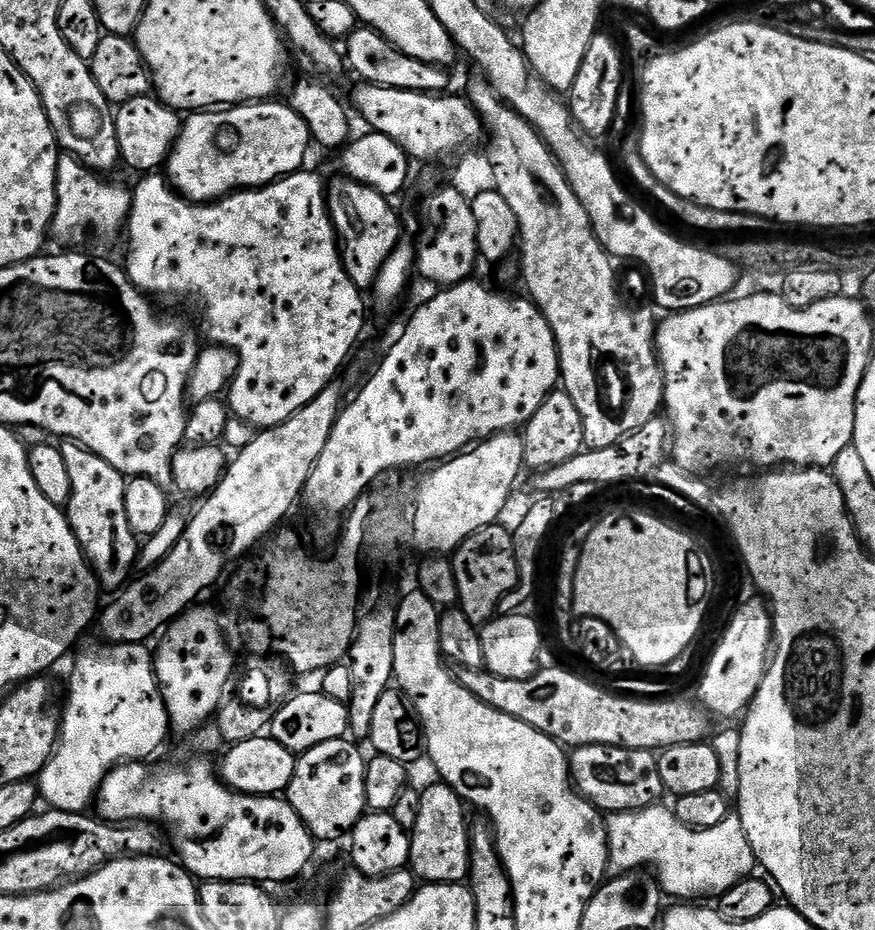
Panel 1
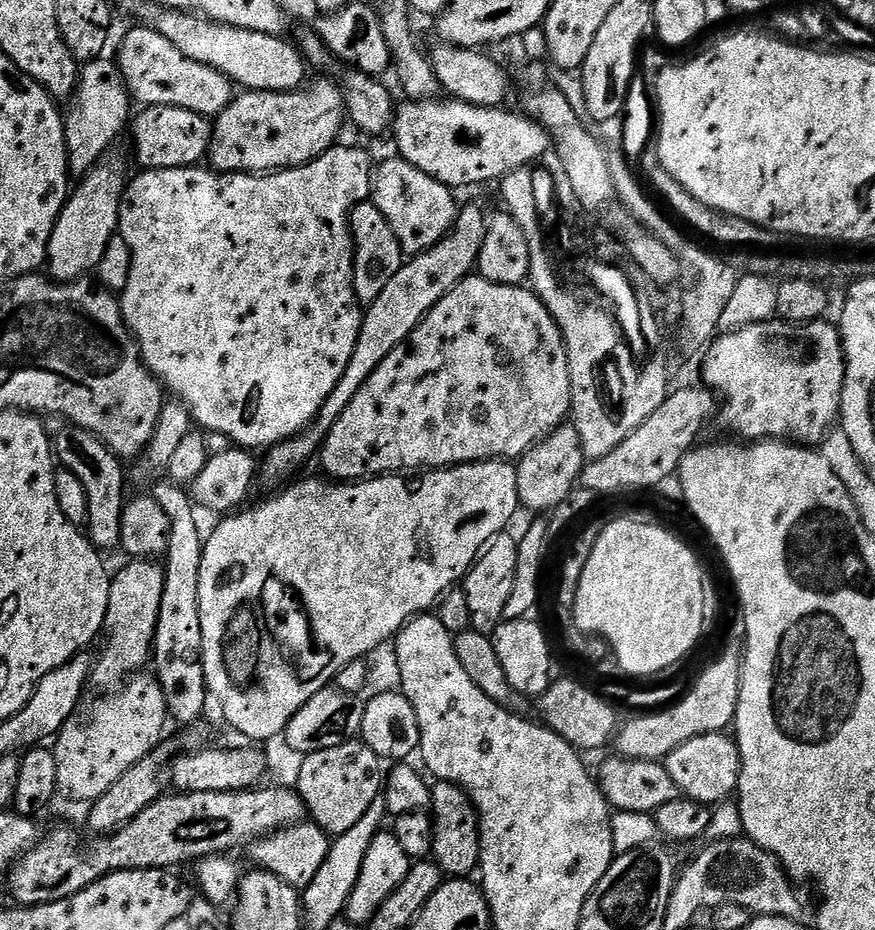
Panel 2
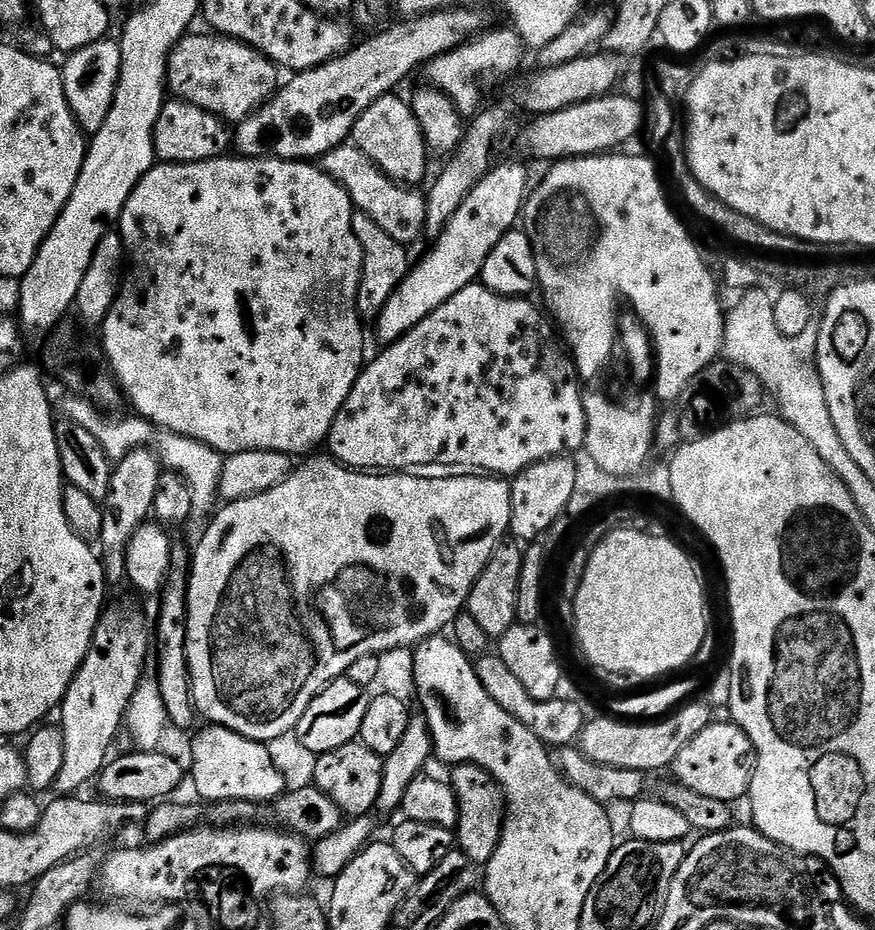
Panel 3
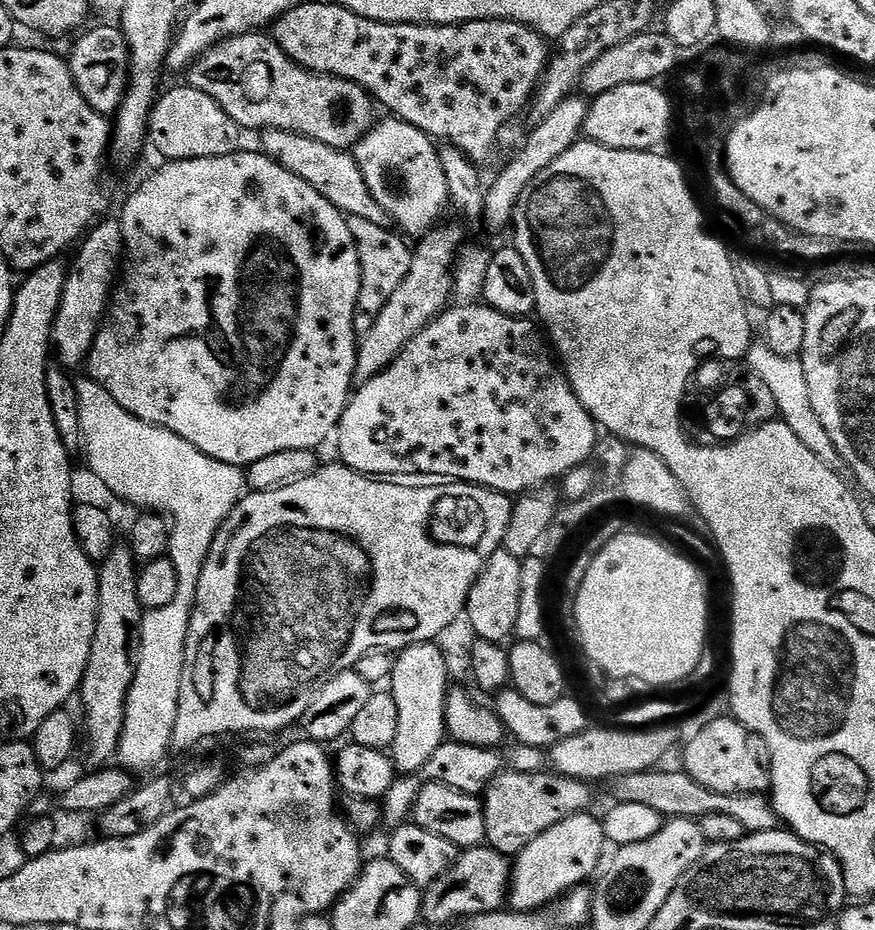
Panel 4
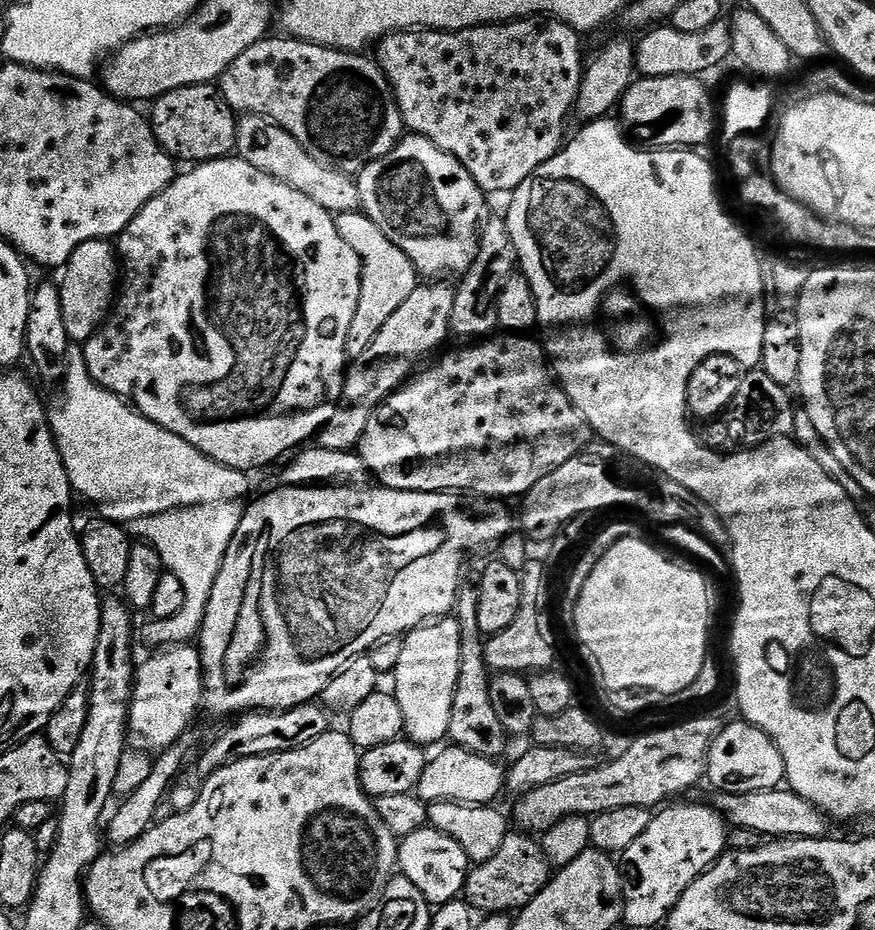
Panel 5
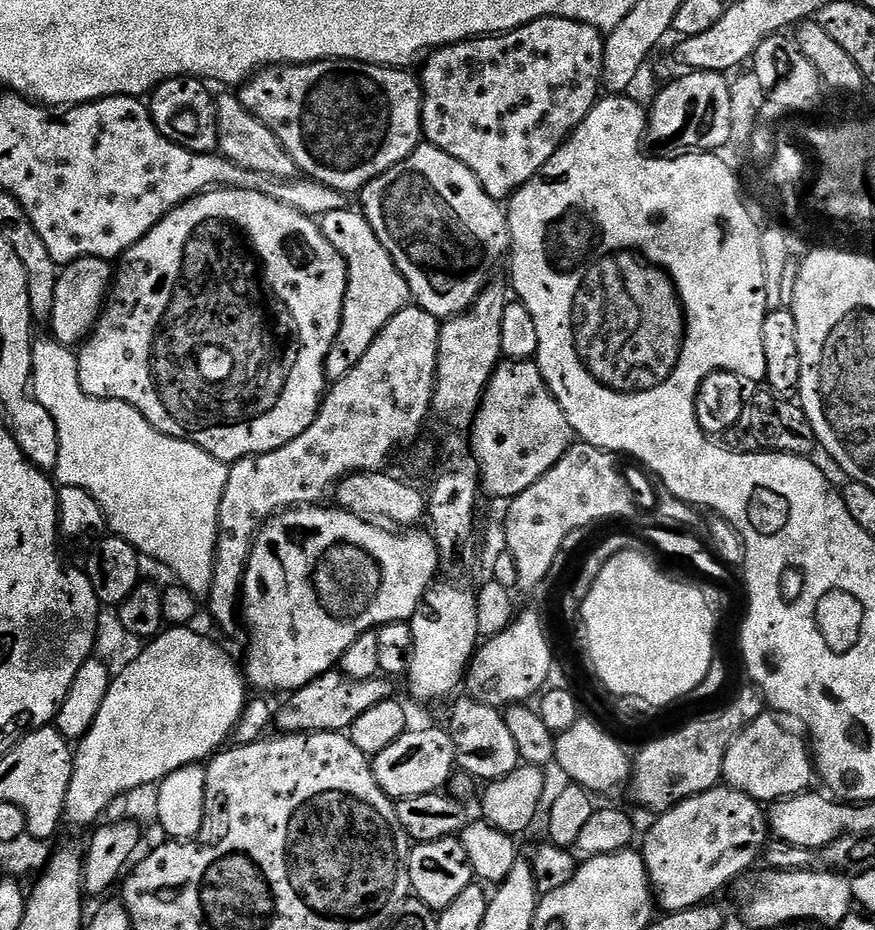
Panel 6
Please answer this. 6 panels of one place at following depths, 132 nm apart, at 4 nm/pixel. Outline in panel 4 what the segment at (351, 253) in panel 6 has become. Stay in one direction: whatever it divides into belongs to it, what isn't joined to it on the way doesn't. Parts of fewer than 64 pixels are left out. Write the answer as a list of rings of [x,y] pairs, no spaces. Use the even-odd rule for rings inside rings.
[[[353,216],[348,217],[348,225],[350,234],[354,234],[354,242],[358,246],[360,273],[362,274],[362,286],[358,294],[358,306],[354,318],[356,335],[362,337],[368,333],[370,326],[374,326],[378,314],[382,314],[382,306],[390,302],[394,290],[402,286],[406,274],[410,274],[410,262],[414,252],[409,241],[403,235],[393,231],[391,227],[383,228],[374,222],[366,222],[366,218],[354,218]]]

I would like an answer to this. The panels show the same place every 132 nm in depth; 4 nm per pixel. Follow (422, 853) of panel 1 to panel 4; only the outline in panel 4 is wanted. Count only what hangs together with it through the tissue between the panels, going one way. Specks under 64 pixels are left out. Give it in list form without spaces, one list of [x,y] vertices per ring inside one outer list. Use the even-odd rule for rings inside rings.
[[[502,770],[489,782],[482,793],[484,817],[486,818],[487,847],[498,850],[498,854],[515,858],[534,838],[546,834],[550,826],[566,822],[566,818],[588,812],[592,804],[591,783],[561,776],[555,770],[543,772],[513,772]]]

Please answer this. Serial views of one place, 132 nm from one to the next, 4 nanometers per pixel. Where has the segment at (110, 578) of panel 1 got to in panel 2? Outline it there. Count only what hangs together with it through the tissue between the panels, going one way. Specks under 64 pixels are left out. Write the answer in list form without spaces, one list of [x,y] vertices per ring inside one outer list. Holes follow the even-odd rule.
[[[67,426],[54,439],[54,456],[62,463],[63,471],[74,474],[82,486],[86,486],[86,502],[88,503],[88,518],[86,521],[86,535],[92,542],[93,548],[120,548],[120,531],[122,530],[122,514],[126,503],[124,496],[124,476],[126,480],[126,468],[122,465],[121,457],[112,453],[104,445],[104,441],[93,432],[85,428]]]

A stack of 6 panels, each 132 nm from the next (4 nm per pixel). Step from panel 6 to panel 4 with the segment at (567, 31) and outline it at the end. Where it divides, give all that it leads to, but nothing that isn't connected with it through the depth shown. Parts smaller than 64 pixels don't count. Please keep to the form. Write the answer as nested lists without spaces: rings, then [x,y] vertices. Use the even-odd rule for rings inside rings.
[[[305,2],[302,6],[282,14],[280,19],[271,25],[270,35],[276,41],[278,47],[294,63],[309,68],[311,72],[318,72],[325,76],[341,76],[343,80],[361,84],[372,95],[373,100],[381,109],[389,108],[392,111],[389,113],[395,119],[410,122],[410,126],[422,130],[427,136],[431,136],[433,141],[447,142],[451,147],[462,150],[478,166],[484,166],[484,163],[495,154],[496,147],[500,144],[500,131],[523,108],[525,111],[531,105],[532,98],[536,94],[536,87],[540,85],[540,80],[544,76],[544,68],[548,64],[550,55],[550,44],[545,37],[541,36],[536,29],[527,28],[525,24],[519,24],[513,20],[471,20],[465,24],[387,24],[370,18],[362,18],[358,14],[346,10],[338,2],[332,2],[332,4]]]

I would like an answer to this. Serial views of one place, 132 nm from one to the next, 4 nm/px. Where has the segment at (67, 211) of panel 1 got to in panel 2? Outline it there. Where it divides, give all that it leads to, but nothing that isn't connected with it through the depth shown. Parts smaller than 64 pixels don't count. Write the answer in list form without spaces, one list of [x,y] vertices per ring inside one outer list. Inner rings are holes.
[[[97,58],[87,61],[79,69],[76,81],[76,91],[71,97],[72,109],[64,116],[64,140],[68,144],[68,166],[73,173],[87,174],[104,159],[108,148],[120,136],[120,131],[127,129],[130,124],[130,117],[134,112],[134,101],[128,95],[128,87],[124,85],[124,79],[117,67],[115,59]]]

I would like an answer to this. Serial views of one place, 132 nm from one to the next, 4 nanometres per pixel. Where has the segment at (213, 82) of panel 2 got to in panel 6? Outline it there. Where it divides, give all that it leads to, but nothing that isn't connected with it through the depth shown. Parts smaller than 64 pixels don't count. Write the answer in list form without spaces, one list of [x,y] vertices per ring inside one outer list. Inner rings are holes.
[[[315,60],[309,64],[269,64],[268,67],[253,72],[243,84],[239,85],[238,95],[240,104],[258,122],[262,122],[282,142],[282,146],[294,158],[297,169],[305,177],[311,178],[318,184],[325,184],[345,194],[359,193],[370,181],[378,178],[390,166],[402,162],[422,142],[422,129],[420,119],[422,118],[422,102],[424,101],[424,89],[420,87],[420,81],[415,75],[412,76],[404,68],[385,68],[382,64],[367,64],[361,60]]]

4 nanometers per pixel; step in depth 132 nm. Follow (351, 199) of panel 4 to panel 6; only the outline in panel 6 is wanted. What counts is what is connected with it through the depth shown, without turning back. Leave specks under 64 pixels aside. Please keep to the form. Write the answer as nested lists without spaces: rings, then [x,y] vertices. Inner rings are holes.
[[[224,92],[215,97],[216,125],[218,126],[218,152],[224,159],[242,166],[246,170],[266,176],[276,182],[287,182],[297,179],[298,169],[294,158],[278,142],[278,138],[254,114],[250,114],[240,104],[239,95]]]

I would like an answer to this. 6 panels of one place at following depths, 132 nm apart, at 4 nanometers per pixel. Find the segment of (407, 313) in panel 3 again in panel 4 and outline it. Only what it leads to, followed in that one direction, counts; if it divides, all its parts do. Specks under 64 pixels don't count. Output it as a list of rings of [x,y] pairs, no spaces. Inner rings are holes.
[[[573,94],[535,125],[536,129],[525,138],[524,145],[516,152],[516,157],[497,174],[493,184],[491,181],[487,185],[484,193],[483,227],[488,227],[492,232],[500,232],[507,224],[509,227],[513,223],[522,190],[526,190],[526,186],[530,186],[533,178],[546,170],[546,166],[550,166],[554,158],[562,158],[562,154],[566,154],[566,150],[573,148],[581,139],[588,106],[589,101],[583,95]]]

